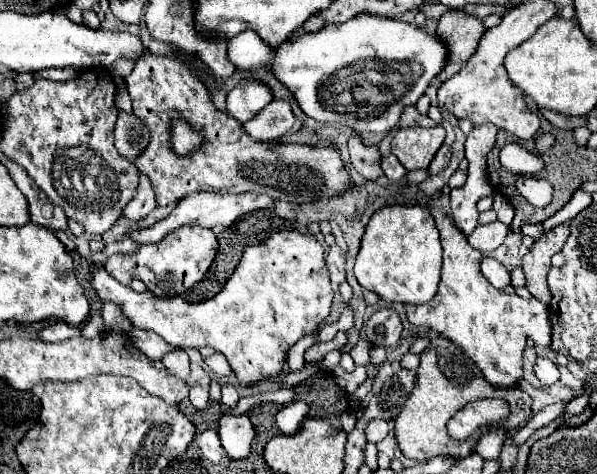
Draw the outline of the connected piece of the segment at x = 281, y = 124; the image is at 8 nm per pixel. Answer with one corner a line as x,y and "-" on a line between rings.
275,99
267,107
263,107
253,119
243,123
243,127
245,133
255,141
275,141
293,127
293,121
295,115
291,111
291,105
283,99

